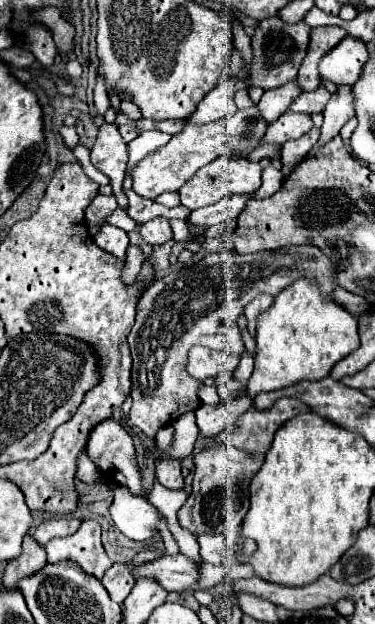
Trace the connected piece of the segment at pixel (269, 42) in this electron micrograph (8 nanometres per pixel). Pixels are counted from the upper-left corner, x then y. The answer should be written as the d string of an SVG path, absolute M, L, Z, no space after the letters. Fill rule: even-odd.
M279 17L259 21L259 27L255 29L255 35L251 39L255 57L253 57L253 63L251 63L253 73L251 73L249 85L259 85L263 89L273 89L273 87L279 87L283 83L295 81L297 71L299 71L299 67L301 67L301 63L305 59L307 45L309 45L309 41L295 41L295 35L299 39L303 39L303 35L309 35L309 33L311 33L311 27L305 21L295 23L295 25L287 25ZM255 71L259 71L259 77L257 77Z

